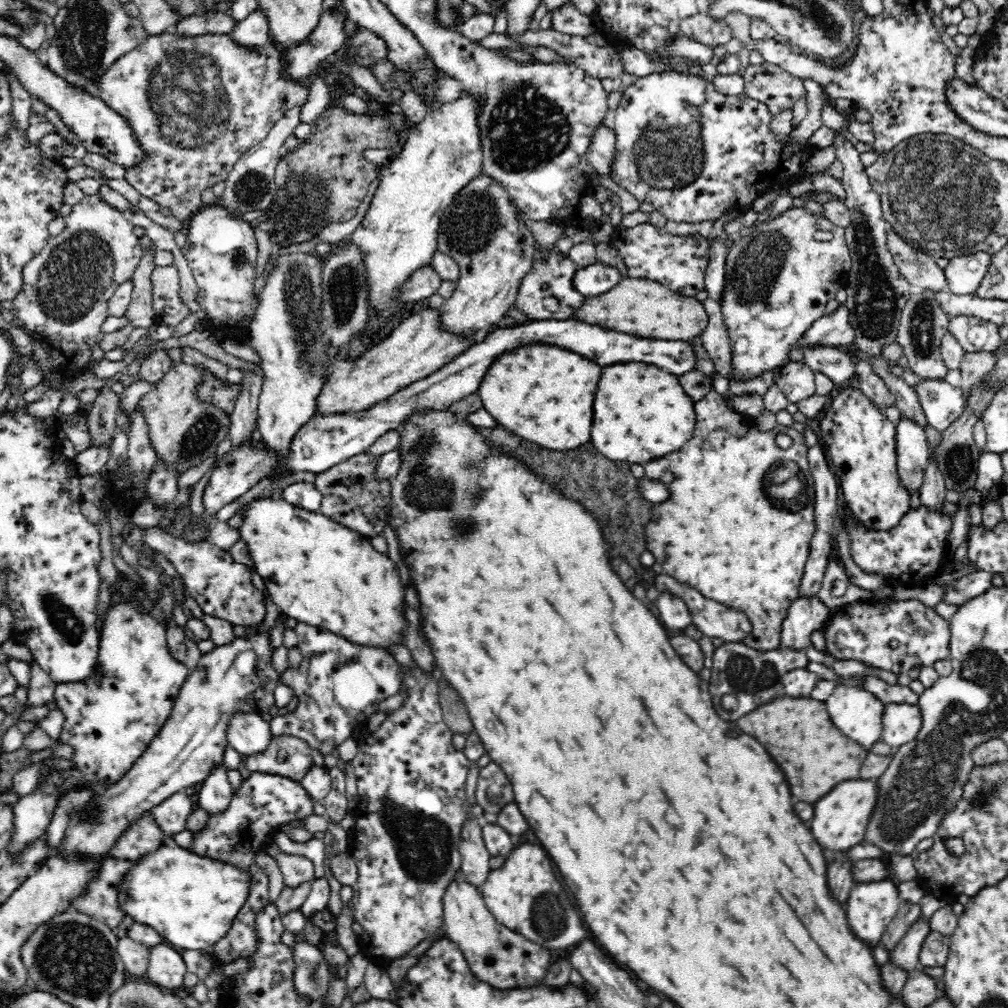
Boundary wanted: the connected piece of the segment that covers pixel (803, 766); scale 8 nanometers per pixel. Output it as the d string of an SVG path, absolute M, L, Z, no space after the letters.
M776 696L770 704L756 708L736 722L742 732L764 744L784 770L792 794L804 802L816 802L820 800L818 796L828 794L838 782L856 778L860 764L869 754L862 746L854 744L854 740L846 740L846 736L834 728L826 704L812 698Z

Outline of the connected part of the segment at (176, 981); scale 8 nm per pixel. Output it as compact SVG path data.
M166 942L149 948L149 965L144 978L165 990L183 991L187 966L180 950Z

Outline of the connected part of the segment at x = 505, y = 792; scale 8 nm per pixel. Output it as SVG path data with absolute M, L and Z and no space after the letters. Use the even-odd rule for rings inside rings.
M492 761L480 771L475 797L484 812L495 815L498 815L506 804L515 802L508 778Z

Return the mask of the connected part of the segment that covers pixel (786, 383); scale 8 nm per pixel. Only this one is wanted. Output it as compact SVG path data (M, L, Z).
M791 361L776 370L774 383L786 395L789 403L798 404L815 394L815 371L803 361Z

